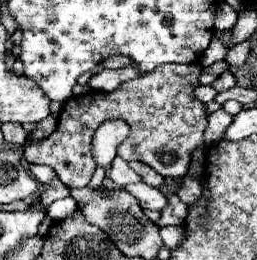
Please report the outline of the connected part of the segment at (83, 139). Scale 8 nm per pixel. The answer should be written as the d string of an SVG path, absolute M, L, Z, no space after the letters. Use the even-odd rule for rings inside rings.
M165 63L165 65L149 71L149 75L141 75L137 79L121 83L111 93L91 91L91 93L79 95L79 97L71 97L69 101L65 101L63 111L59 113L59 123L57 123L57 129L53 131L53 135L45 137L43 141L37 141L37 143L29 145L23 153L23 157L29 163L41 163L41 165L49 165L51 169L55 169L57 177L67 187L85 187L89 183L89 179L93 177L91 175L93 173L93 169L91 169L91 137L93 137L95 129L107 119L123 119L123 121L129 123L131 133L117 147L117 155L121 159L147 163L149 167L153 167L163 177L185 177L185 173L191 165L189 155L195 147L203 145L203 129L207 125L205 103L201 103L193 95L193 89L199 85L199 79L197 79L199 73L201 73L201 67L197 63L187 63L187 65L179 65L179 63L169 63L167 65Z

